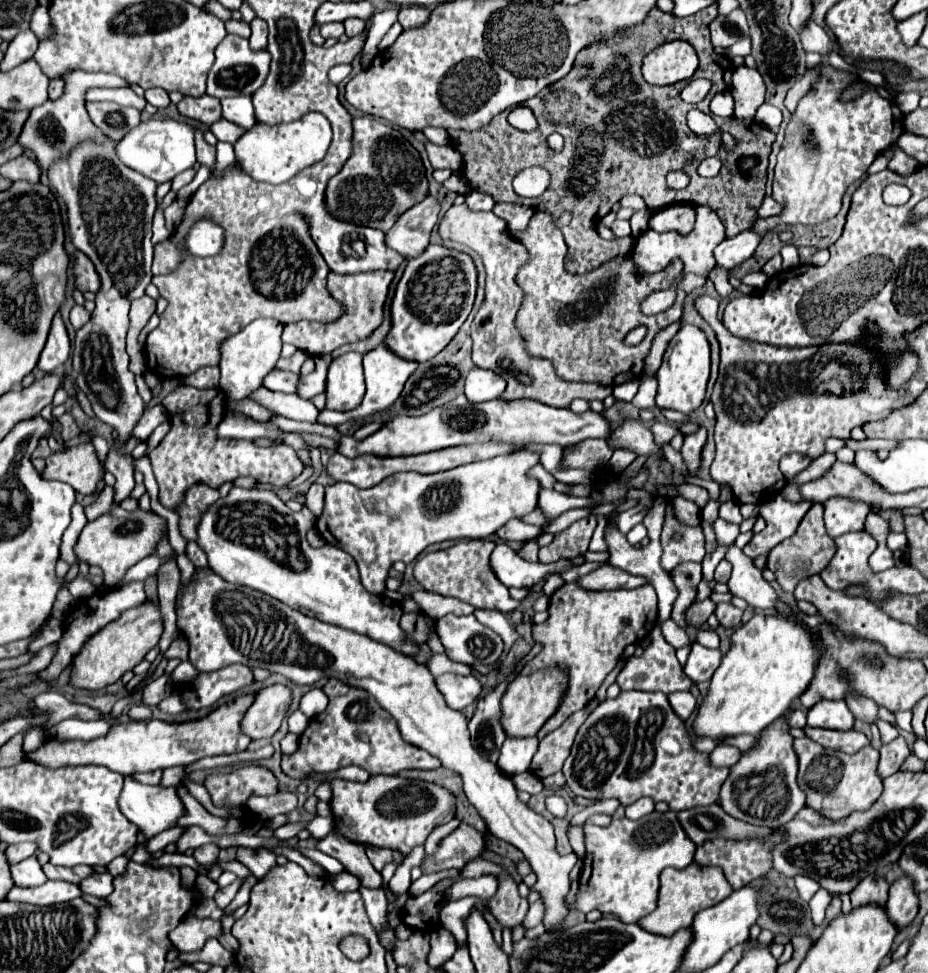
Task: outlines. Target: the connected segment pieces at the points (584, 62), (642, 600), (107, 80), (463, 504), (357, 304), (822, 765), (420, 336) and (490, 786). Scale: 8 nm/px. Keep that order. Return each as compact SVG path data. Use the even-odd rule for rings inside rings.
M710 4L706 10L700 10L694 16L688 16L688 18L676 18L672 14L666 14L666 12L658 10L658 8L652 8L650 14L646 16L646 20L642 24L638 24L638 28L630 28L630 32L620 32L618 36L612 36L610 40L598 40L598 42L582 48L582 52L578 52L578 56L574 60L574 66L568 72L568 76L564 76L562 80L544 88L540 94L536 94L532 100L528 100L524 104L534 112L534 116L538 120L546 120L546 136L540 130L520 132L520 130L512 128L506 120L510 110L500 112L490 124L486 124L486 128L480 128L480 130L474 130L474 132L448 130L450 144L454 144L454 148L464 158L462 174L468 178L468 182L474 190L490 194L496 202L514 202L512 180L522 168L544 166L546 170L550 170L552 182L550 182L548 190L538 198L540 202L538 202L536 208L546 210L546 212L554 214L556 218L564 210L572 212L572 220L570 220L568 226L562 226L562 234L564 234L566 244L568 244L568 256L566 256L564 264L566 264L566 270L574 272L574 274L586 274L586 272L598 268L598 264L604 264L604 262L608 262L616 256L624 256L631 251L634 245L632 236L602 240L596 232L596 220L600 222L610 212L610 208L626 194L642 196L648 208L666 208L666 206L676 204L676 202L706 204L720 216L720 220L726 228L726 238L732 238L732 236L752 228L752 224L758 220L758 208L764 200L768 156L772 152L772 144L774 144L776 136L766 126L762 128L762 124L758 124L754 120L752 122L738 120L738 132L730 132L732 136L736 136L736 146L734 146L734 150L724 150L720 134L696 136L686 126L688 110L698 108L698 110L710 114L708 104L710 104L712 96L718 94L718 92L726 92L730 88L734 64L732 64L730 58L714 52L714 46L710 42L710 32L708 32L708 26L716 16L718 16L718 6L716 4ZM668 40L686 40L696 48L698 58L700 58L700 68L694 76L706 76L712 82L710 94L700 104L686 104L680 98L680 92L686 86L686 82L678 82L678 84L672 84L672 86L652 86L642 78L642 74L640 74L642 56L646 56L654 46L660 46L662 42L668 42ZM552 132L562 134L564 144L572 144L572 150L566 148L562 152L552 152L550 146L548 146L548 136ZM708 156L720 156L722 172L716 178L702 178L696 172L698 162L708 158ZM742 156L758 158L758 166L748 176L740 174L740 170L738 170L738 160ZM684 166L686 166L686 172L692 178L690 186L684 188L684 190L678 190L678 192L670 190L666 186L666 174L670 170L678 170L678 168L684 168Z
M566 583L551 596L548 612L550 612L550 618L544 624L532 626L532 638L534 638L536 644L542 644L542 650L534 656L534 660L530 660L524 666L522 674L530 674L530 672L536 672L536 670L542 670L544 666L554 666L554 664L566 666L568 674L570 674L570 688L568 688L566 700L562 702L560 710L546 722L546 726L540 728L540 732L538 732L540 740L546 734L550 734L552 730L556 730L572 712L582 710L596 696L596 690L600 688L604 678L614 670L622 650L628 644L638 644L654 628L656 618L658 618L656 590L650 584L646 584L646 586L640 586L636 590L592 592L581 589L576 583Z
M68 72L64 76L64 82L66 82L66 92L60 100L54 100L54 102L46 102L38 108L34 108L30 112L30 118L18 138L18 142L24 146L24 148L30 148L34 154L36 154L36 160L40 162L42 170L48 170L50 164L66 154L70 154L70 150L82 142L82 140L88 140L88 138L94 138L96 142L104 142L108 140L90 120L86 108L84 108L84 94L86 90L90 88L128 88L130 84L116 76L116 74L90 74L90 72Z
M516 448L514 452L482 462L470 462L446 472L436 472L436 474L398 472L382 480L376 488L368 488L368 490L360 490L346 482L336 482L332 486L326 486L326 506L322 516L316 520L316 528L328 544L342 548L356 560L364 588L372 594L382 594L384 582L388 578L388 570L396 560L408 564L426 546L442 540L486 538L494 534L508 520L532 512L538 504L540 482L530 476L530 470L538 462L540 456L536 452L530 452L526 448Z
M376 270L376 272L366 272L362 274L360 280L350 274L328 274L328 292L338 300L344 308L342 316L334 322L322 324L322 322L294 322L286 324L282 332L282 342L284 344L294 344L298 350L320 356L320 354L330 354L332 350L340 348L342 344L352 344L358 340L368 338L384 320L384 302L388 296L388 286L394 278L394 272L390 270Z
M796 738L794 752L800 764L798 786L806 794L806 806L814 808L816 812L822 812L822 816L830 820L842 820L856 810L868 810L882 794L882 780L876 774L878 750L874 750L872 746L866 746L850 756L822 748L820 744L808 738Z
M430 244L418 258L408 260L392 300L392 330L386 346L398 356L426 362L446 348L468 318L478 288L478 270L466 252Z
M210 568L196 570L180 596L176 614L178 630L184 630L190 644L190 662L200 672L244 664L284 674L296 684L310 686L320 678L338 678L350 686L368 690L382 708L394 716L406 742L430 752L444 768L462 776L464 792L486 820L488 832L524 854L532 872L538 876L532 890L538 892L544 902L544 928L552 932L564 922L568 916L568 874L578 858L558 854L552 824L518 800L512 780L496 764L478 756L470 742L468 720L462 712L446 708L434 684L434 676L422 664L416 664L410 656L402 656L402 652L394 652L394 648L378 644L368 636L310 618L264 592L230 584Z

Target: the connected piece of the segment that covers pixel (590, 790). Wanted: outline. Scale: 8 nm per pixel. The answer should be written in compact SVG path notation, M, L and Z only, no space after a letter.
M620 692L614 700L604 700L580 726L572 752L564 762L564 778L576 796L606 800L616 798L622 806L630 806L638 798L652 798L654 802L666 802L670 810L680 812L694 806L714 804L718 800L720 786L730 774L728 768L716 768L710 764L710 754L696 752L692 736L686 724L674 714L662 692Z

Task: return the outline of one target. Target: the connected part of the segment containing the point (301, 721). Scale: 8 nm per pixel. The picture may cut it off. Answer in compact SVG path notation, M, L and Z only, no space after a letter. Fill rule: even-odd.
M296 710L296 712L292 712L290 714L290 718L288 718L288 728L290 728L290 732L294 732L294 734L302 734L304 730L306 730L306 726L310 723L310 719L304 712L300 712L300 710Z

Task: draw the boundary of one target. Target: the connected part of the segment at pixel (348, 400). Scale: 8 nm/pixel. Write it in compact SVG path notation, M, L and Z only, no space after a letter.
M348 352L332 360L326 382L326 408L328 410L354 410L364 396L362 354Z

